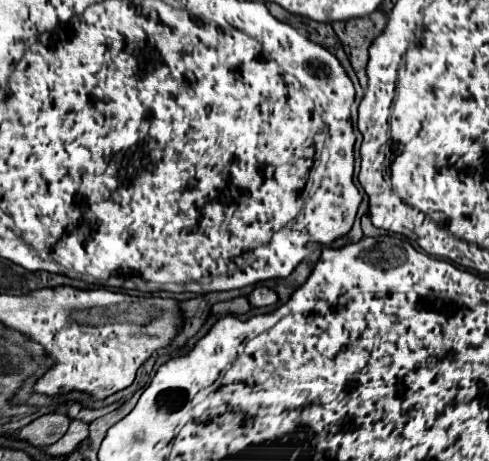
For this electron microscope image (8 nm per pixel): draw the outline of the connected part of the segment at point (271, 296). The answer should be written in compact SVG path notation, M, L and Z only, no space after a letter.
M258 286L258 288L254 288L254 290L248 294L248 302L250 302L254 308L272 306L272 304L276 304L276 300L278 300L278 296L276 296L270 288L266 288L266 286Z

